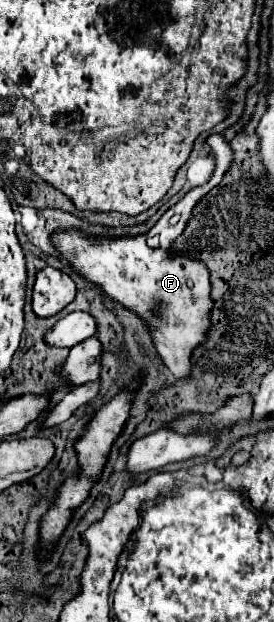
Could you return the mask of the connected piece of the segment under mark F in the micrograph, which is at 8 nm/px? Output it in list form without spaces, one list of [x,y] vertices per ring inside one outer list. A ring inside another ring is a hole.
[[[211,135],[207,139],[207,145],[211,147],[217,163],[213,177],[205,185],[191,189],[147,233],[147,235],[157,235],[161,239],[161,249],[147,247],[147,235],[125,237],[125,239],[85,239],[85,235],[75,229],[53,233],[55,247],[61,251],[61,255],[71,263],[71,267],[79,275],[83,275],[85,279],[101,287],[117,303],[129,307],[131,311],[137,311],[141,319],[153,325],[151,333],[153,333],[157,353],[177,379],[187,379],[191,375],[191,355],[195,347],[205,341],[205,331],[209,331],[209,311],[213,307],[213,301],[209,299],[211,287],[209,287],[207,265],[197,259],[173,257],[169,255],[169,249],[173,245],[173,239],[177,239],[177,235],[185,231],[185,221],[189,221],[195,203],[203,195],[207,195],[217,183],[221,183],[225,171],[229,169],[229,163],[233,163],[233,149],[229,147],[223,135]],[[155,305],[159,307],[159,315],[153,313]]]

